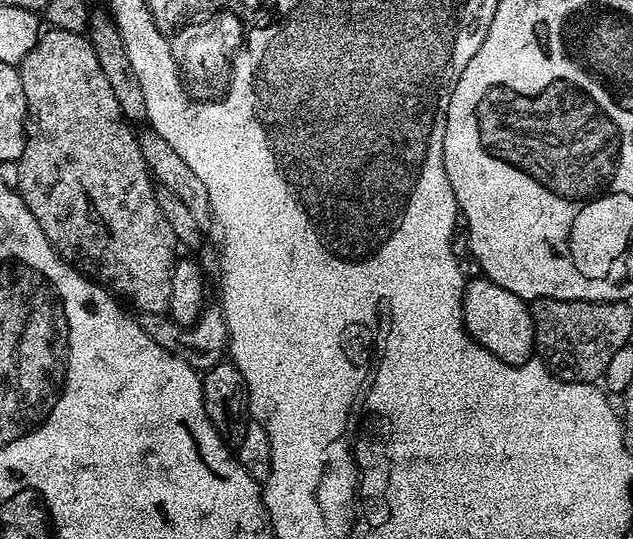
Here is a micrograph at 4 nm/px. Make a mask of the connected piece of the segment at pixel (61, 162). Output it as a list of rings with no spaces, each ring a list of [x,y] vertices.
[[[50,28],[43,31],[36,46],[23,58],[20,71],[26,99],[26,145],[18,159],[18,195],[63,260],[74,262],[79,256],[83,269],[94,264],[97,279],[115,297],[130,296],[138,312],[165,313],[172,294],[176,241],[157,205],[156,188],[140,154],[138,136],[122,115],[112,85],[100,70],[94,47],[81,32]]]

